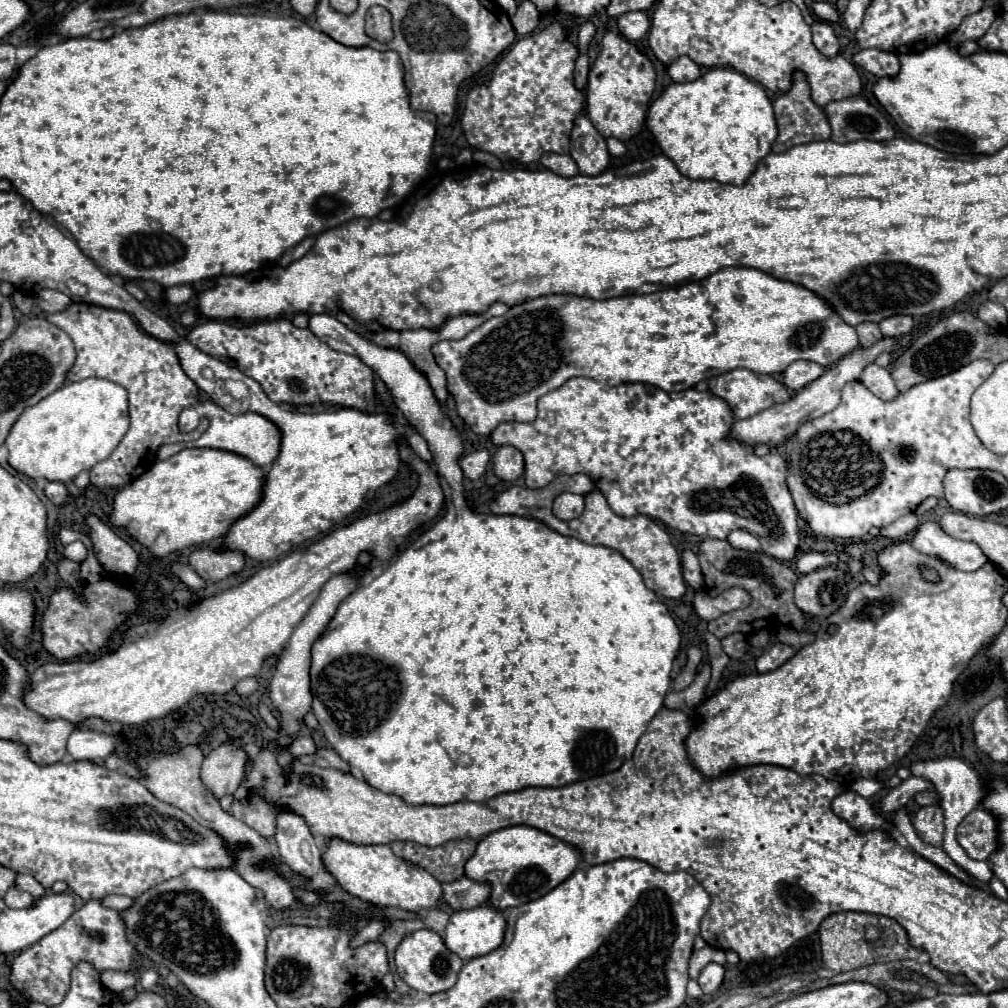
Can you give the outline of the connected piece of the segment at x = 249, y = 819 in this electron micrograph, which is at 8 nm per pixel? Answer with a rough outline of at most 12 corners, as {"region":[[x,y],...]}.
{"region":[[258,797],[234,801],[232,815],[262,837],[276,833],[276,813]]}

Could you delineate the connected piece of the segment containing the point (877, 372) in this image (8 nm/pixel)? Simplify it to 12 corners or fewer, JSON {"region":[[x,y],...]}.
{"region":[[876,363],[864,369],[862,381],[876,397],[890,401],[898,389],[890,371]]}

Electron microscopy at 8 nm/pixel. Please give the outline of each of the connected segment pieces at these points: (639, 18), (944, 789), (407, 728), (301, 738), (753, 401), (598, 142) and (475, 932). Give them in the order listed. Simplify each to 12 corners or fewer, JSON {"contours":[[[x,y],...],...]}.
{"contours":[[[644,11],[618,17],[618,31],[628,41],[640,41],[650,29]],[[920,759],[914,777],[934,785],[944,809],[944,851],[988,883],[990,863],[956,841],[960,821],[980,807],[986,779],[960,759]],[[446,515],[312,645],[368,785],[484,803],[620,769],[680,631],[616,549],[458,515]],[[298,735],[288,745],[294,757],[310,755],[316,745],[310,735]],[[734,369],[708,381],[736,417],[752,417],[788,389],[772,375]],[[580,113],[570,157],[582,175],[598,175],[610,163],[604,137]],[[492,905],[456,911],[444,943],[462,959],[498,949],[506,919]]]}

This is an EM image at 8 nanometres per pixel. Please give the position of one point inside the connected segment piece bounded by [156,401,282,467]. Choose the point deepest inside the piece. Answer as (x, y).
(252, 435)

